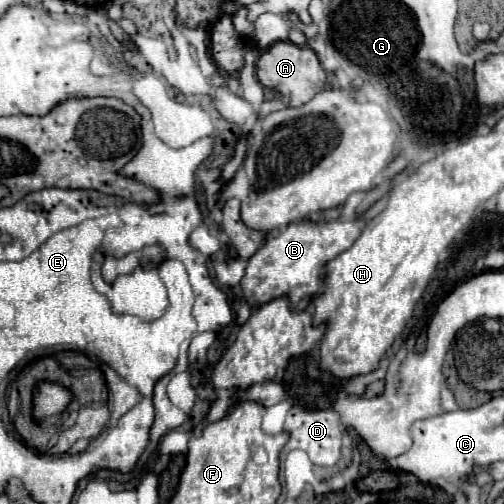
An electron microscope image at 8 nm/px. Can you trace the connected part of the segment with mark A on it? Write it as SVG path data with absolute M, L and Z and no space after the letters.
M277 41L269 45L259 61L257 61L257 77L261 85L273 87L281 93L281 99L289 107L299 107L313 99L315 93L319 93L327 83L327 73L323 71L317 55L307 45L295 45L291 41Z

